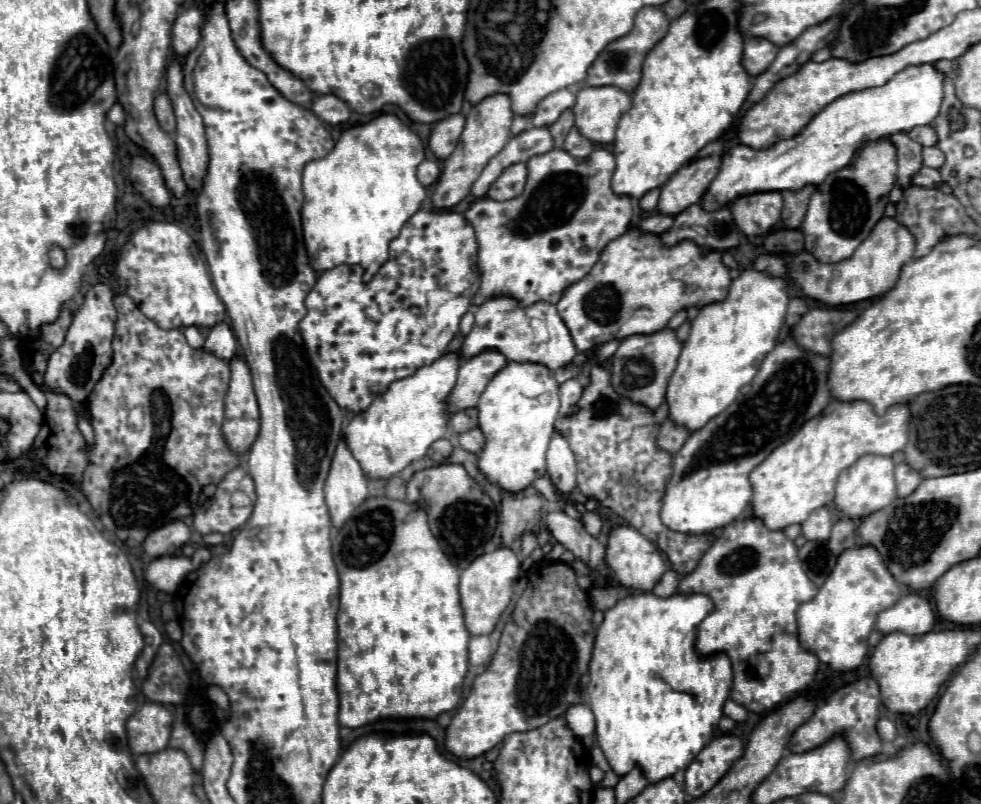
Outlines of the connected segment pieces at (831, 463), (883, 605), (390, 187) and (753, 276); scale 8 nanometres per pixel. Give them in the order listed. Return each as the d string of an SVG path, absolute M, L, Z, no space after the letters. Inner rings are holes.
M832 399L824 413L806 421L792 439L778 445L750 473L750 483L754 487L754 515L762 517L768 529L784 529L792 523L804 523L814 509L832 503L840 471L852 465L858 457L868 453L892 455L904 449L908 441L908 417L908 403L892 405L884 415L876 415L866 401L842 403Z
M872 545L844 549L818 595L798 609L800 643L818 655L822 667L836 673L852 671L868 653L868 637L876 627L878 613L896 605L900 597L902 585L884 569L884 559Z
M382 113L364 125L346 129L336 141L332 153L310 161L304 167L302 229L310 263L318 273L334 269L342 263L362 265L366 269L364 281L370 281L378 273L384 261L388 261L388 243L400 233L402 225L420 209L422 201L426 199L426 189L416 179L416 169L424 157L422 139L394 113Z
M750 267L732 281L724 301L704 305L700 309L692 321L690 335L684 341L678 367L666 391L672 421L696 431L728 409L740 387L752 381L764 357L776 347L788 301L786 279L766 275Z

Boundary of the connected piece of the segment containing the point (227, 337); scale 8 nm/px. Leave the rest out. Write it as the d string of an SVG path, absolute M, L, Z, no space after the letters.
M220 323L220 325L214 325L206 337L206 343L204 343L204 349L230 361L236 353L236 337L234 333L230 331L228 323Z

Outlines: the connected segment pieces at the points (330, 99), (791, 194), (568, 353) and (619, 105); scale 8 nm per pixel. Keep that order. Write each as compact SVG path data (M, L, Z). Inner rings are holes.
M320 95L318 99L314 99L312 103L312 111L326 123L330 125L340 125L346 123L350 117L350 109L348 105L338 99L336 95Z
M806 185L798 191L782 191L784 195L784 209L782 209L782 223L788 229L798 229L802 225L804 213L808 209L810 195L816 191L814 185Z
M498 295L484 301L476 309L476 323L472 331L466 335L466 341L460 351L464 359L474 357L484 349L498 349L510 361L532 361L542 363L548 369L558 369L572 363L572 359L578 353L568 333L568 327L564 325L564 321L560 321L556 305L552 303L538 301L530 307L520 307L520 303L514 297Z
M582 87L576 93L576 105L572 107L576 127L584 137L598 145L610 145L616 137L620 117L632 107L632 95L606 87Z

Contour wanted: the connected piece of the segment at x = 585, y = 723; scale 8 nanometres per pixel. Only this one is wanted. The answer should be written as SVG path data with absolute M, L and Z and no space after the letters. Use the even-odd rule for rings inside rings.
M584 703L572 705L572 709L566 711L566 723L588 749L594 747L594 743L596 743L596 737L594 737L596 723L594 723L594 715L590 713L588 705L584 705Z

